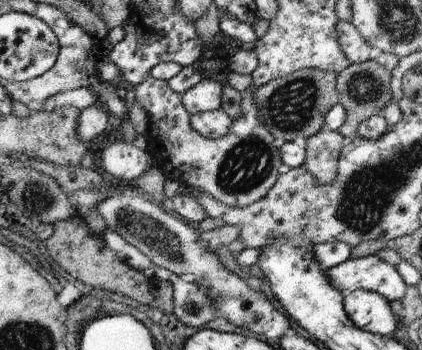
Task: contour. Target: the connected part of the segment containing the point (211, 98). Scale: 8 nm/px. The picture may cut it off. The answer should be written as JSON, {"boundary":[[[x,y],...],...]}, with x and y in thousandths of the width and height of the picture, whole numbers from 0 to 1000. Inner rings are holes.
{"boundary":[[[486,217],[462,246],[431,269],[431,300],[460,334],[467,323],[517,317],[524,311],[528,249]]]}

